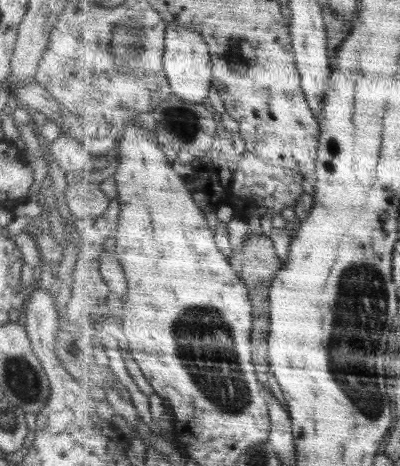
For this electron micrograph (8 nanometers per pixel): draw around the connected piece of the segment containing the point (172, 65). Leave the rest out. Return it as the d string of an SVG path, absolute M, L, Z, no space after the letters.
M171 26L167 32L165 66L176 97L191 103L204 103L210 99L214 88L214 60L209 44L199 32Z

